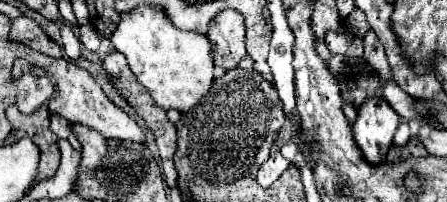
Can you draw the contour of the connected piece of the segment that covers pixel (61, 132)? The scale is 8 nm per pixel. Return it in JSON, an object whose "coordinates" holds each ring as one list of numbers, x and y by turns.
{"coordinates":[[52,114,52,116,50,116,50,126,52,126,52,132,54,132,58,138,68,138,68,136,72,134,68,120,64,120,64,118,58,116,58,114]]}

